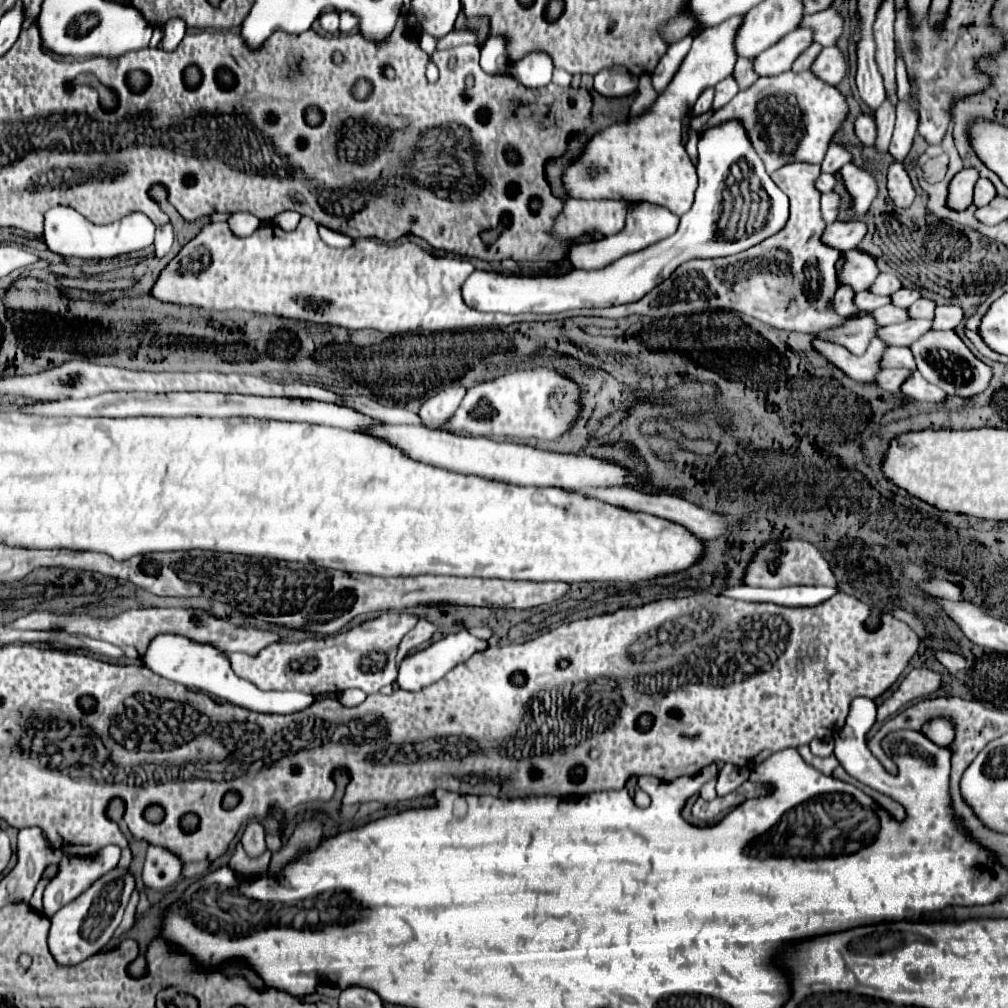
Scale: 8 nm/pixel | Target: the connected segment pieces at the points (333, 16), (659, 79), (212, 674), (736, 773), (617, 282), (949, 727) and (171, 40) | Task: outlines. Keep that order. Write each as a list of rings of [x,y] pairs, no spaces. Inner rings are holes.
[[[330,11],[330,13],[322,13],[320,15],[320,25],[324,31],[336,35],[338,33],[338,27],[340,27],[340,17],[338,17],[338,11]]]
[[[692,35],[682,37],[680,41],[672,43],[670,49],[666,51],[666,55],[660,59],[658,67],[654,69],[654,89],[658,93],[662,93],[668,87],[668,83],[674,79],[674,75],[680,69],[686,53],[690,51],[690,43],[692,43]]]
[[[158,635],[150,643],[142,661],[150,671],[154,671],[160,677],[166,677],[174,683],[180,683],[180,685],[188,687],[188,689],[210,693],[218,699],[224,699],[224,701],[232,703],[232,705],[246,707],[246,709],[258,711],[258,713],[290,715],[292,711],[302,711],[302,709],[306,709],[314,703],[312,695],[298,693],[298,691],[280,693],[280,691],[260,691],[260,689],[256,689],[250,681],[244,681],[238,675],[234,675],[226,655],[218,653],[218,649],[214,649],[210,645],[198,645],[198,643],[188,641],[186,637],[180,637],[180,635]]]
[[[724,765],[718,773],[718,783],[716,783],[716,791],[718,795],[726,795],[730,791],[736,791],[744,781],[748,781],[750,777],[750,769],[744,767],[736,767],[736,765]]]
[[[740,119],[724,121],[712,129],[706,129],[698,139],[698,189],[694,197],[694,205],[688,213],[680,217],[680,227],[672,237],[666,237],[646,249],[636,253],[628,253],[614,263],[586,271],[586,269],[572,269],[564,275],[504,275],[504,273],[488,273],[488,271],[474,271],[461,287],[464,303],[476,311],[484,313],[560,313],[568,309],[582,309],[582,307],[610,307],[620,303],[632,303],[642,299],[648,291],[660,285],[664,279],[672,275],[672,271],[684,263],[686,259],[702,257],[726,257],[732,253],[740,253],[770,235],[778,233],[788,217],[790,217],[790,203],[786,203],[786,193],[776,187],[776,183],[766,173],[762,159],[758,157],[754,145],[748,139],[748,133]],[[734,159],[750,159],[750,167],[754,167],[758,179],[762,179],[762,187],[770,195],[770,215],[766,221],[766,231],[762,235],[750,235],[750,239],[740,239],[738,243],[726,243],[722,235],[718,235],[718,211],[722,211],[722,179],[726,179],[726,171],[730,171],[730,163]]]
[[[934,719],[934,723],[926,723],[922,733],[934,743],[940,743],[940,747],[948,747],[954,739],[954,725],[948,719]]]
[[[174,17],[174,19],[170,19],[162,27],[162,33],[164,33],[164,37],[162,37],[162,49],[174,51],[180,45],[180,41],[184,39],[184,35],[186,35],[186,23],[182,19]]]

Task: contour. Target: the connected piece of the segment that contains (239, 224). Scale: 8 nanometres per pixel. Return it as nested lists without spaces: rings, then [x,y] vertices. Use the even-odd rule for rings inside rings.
[[[234,213],[228,219],[228,225],[236,235],[250,235],[260,225],[260,219],[250,213]]]

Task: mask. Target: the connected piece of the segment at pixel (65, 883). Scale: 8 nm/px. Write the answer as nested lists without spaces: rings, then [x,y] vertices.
[[[108,845],[100,853],[86,857],[64,857],[55,877],[44,889],[44,915],[54,915],[70,903],[120,861],[120,847]]]

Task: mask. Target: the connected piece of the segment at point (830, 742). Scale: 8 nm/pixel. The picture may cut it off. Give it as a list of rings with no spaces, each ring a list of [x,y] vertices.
[[[812,739],[810,749],[816,757],[830,757],[834,751],[834,739]]]

